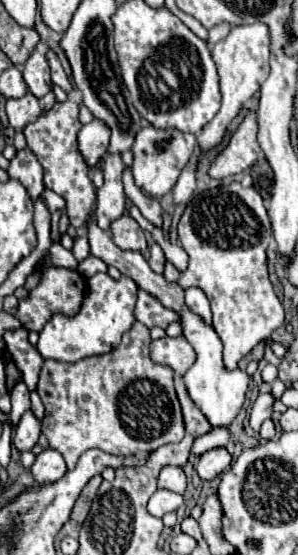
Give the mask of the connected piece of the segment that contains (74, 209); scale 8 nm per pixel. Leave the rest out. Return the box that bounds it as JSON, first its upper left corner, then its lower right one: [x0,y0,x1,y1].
[24,101,96,229]

